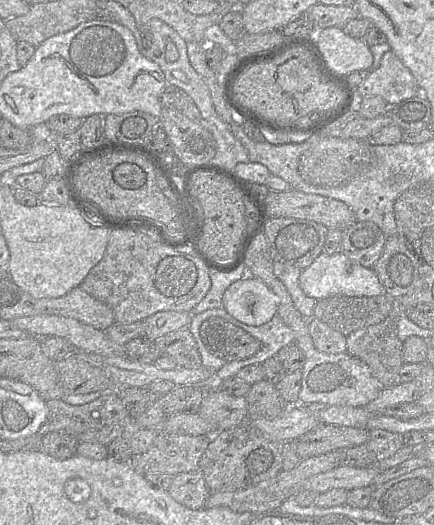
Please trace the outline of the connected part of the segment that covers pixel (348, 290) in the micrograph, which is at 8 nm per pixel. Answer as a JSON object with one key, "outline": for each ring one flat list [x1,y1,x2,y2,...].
{"outline":[[342,252,332,255,321,253,308,268,301,271,299,286,306,296,316,301,332,296,378,297,384,294,374,270,361,266]]}

